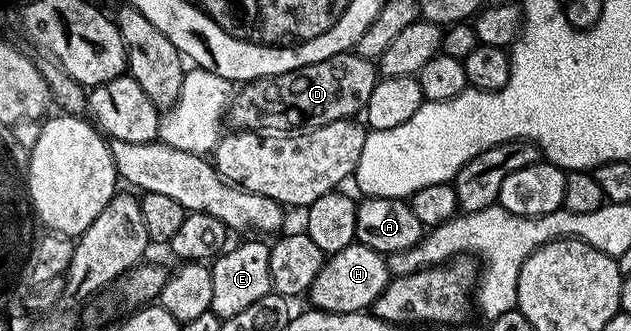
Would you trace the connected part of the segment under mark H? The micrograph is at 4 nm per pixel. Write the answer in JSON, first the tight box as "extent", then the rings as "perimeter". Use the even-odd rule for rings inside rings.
{"extent":[306,242,389,312],"perimeter":[[[353,242],[346,250],[333,252],[325,259],[306,296],[312,299],[311,307],[322,312],[363,312],[371,309],[372,303],[384,293],[389,279],[387,259],[365,244]]]}

